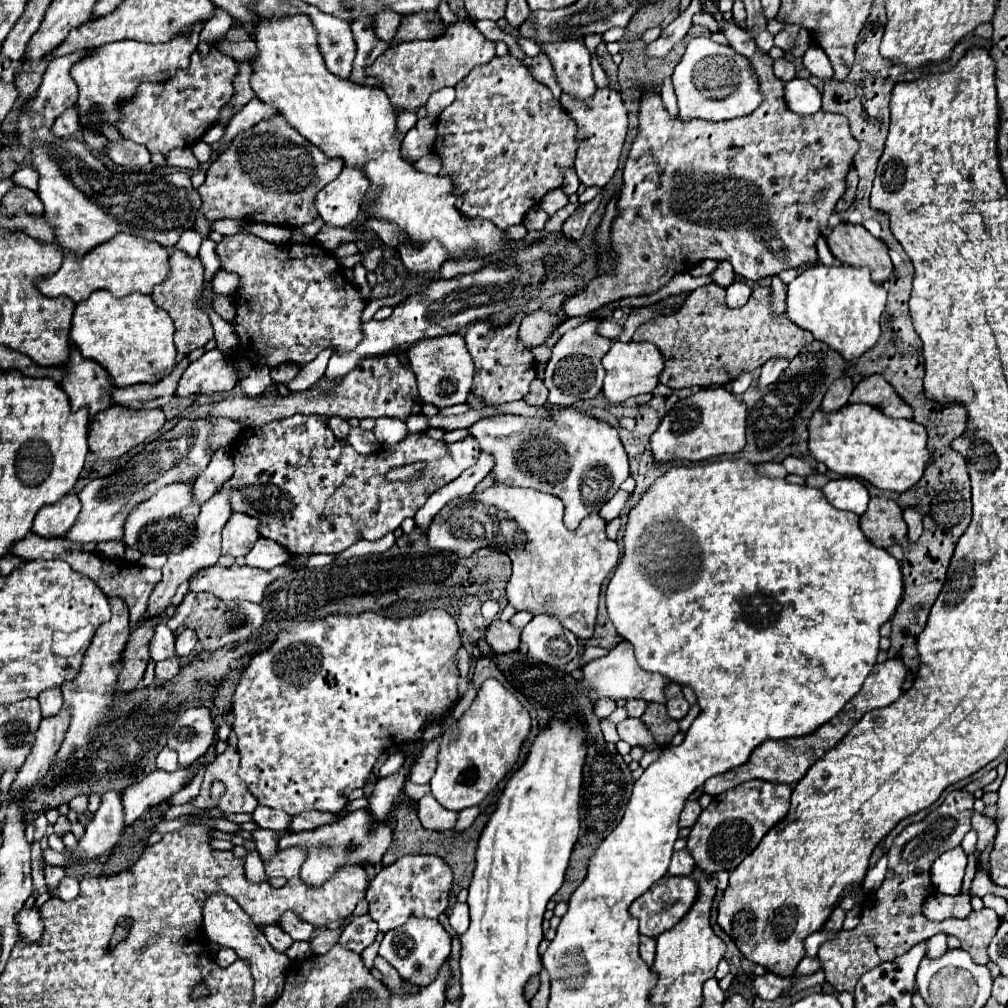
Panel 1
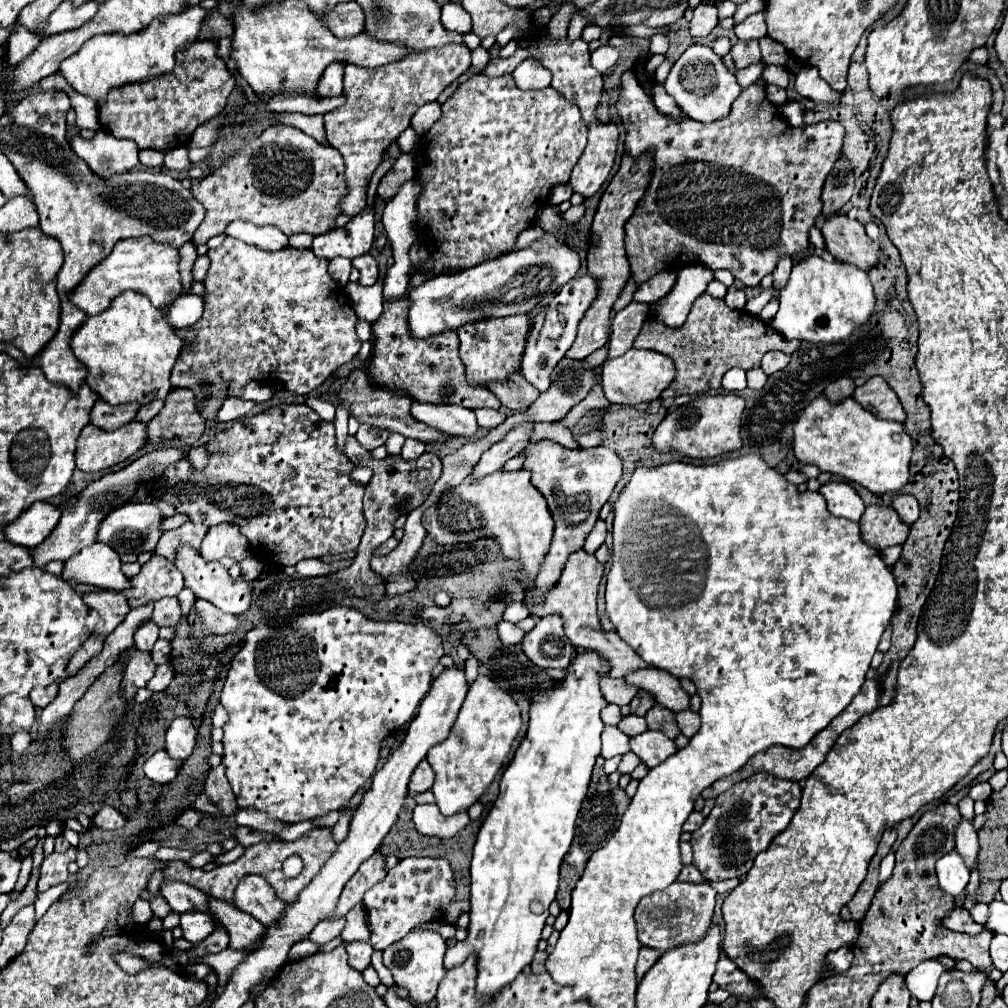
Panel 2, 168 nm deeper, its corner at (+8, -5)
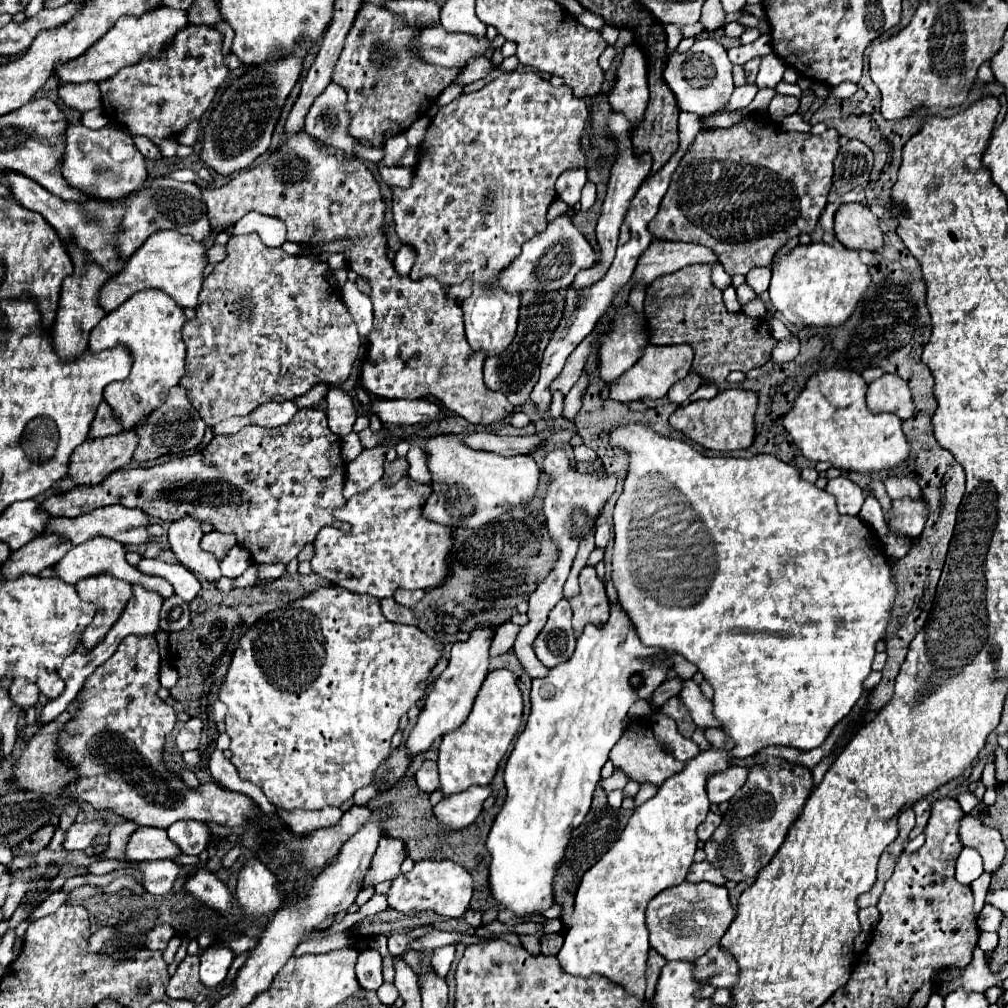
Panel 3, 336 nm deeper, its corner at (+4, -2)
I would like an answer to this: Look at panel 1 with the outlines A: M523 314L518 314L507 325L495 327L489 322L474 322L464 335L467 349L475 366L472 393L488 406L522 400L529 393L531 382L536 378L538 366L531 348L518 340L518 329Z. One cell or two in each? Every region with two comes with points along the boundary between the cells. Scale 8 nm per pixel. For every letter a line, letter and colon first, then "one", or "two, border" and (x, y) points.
A: one

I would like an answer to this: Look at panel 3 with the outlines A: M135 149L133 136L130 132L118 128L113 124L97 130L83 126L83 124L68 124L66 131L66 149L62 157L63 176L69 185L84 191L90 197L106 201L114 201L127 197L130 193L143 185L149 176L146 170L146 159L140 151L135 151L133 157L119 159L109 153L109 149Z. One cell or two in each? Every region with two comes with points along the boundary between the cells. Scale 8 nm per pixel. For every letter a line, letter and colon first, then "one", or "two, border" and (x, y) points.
A: one

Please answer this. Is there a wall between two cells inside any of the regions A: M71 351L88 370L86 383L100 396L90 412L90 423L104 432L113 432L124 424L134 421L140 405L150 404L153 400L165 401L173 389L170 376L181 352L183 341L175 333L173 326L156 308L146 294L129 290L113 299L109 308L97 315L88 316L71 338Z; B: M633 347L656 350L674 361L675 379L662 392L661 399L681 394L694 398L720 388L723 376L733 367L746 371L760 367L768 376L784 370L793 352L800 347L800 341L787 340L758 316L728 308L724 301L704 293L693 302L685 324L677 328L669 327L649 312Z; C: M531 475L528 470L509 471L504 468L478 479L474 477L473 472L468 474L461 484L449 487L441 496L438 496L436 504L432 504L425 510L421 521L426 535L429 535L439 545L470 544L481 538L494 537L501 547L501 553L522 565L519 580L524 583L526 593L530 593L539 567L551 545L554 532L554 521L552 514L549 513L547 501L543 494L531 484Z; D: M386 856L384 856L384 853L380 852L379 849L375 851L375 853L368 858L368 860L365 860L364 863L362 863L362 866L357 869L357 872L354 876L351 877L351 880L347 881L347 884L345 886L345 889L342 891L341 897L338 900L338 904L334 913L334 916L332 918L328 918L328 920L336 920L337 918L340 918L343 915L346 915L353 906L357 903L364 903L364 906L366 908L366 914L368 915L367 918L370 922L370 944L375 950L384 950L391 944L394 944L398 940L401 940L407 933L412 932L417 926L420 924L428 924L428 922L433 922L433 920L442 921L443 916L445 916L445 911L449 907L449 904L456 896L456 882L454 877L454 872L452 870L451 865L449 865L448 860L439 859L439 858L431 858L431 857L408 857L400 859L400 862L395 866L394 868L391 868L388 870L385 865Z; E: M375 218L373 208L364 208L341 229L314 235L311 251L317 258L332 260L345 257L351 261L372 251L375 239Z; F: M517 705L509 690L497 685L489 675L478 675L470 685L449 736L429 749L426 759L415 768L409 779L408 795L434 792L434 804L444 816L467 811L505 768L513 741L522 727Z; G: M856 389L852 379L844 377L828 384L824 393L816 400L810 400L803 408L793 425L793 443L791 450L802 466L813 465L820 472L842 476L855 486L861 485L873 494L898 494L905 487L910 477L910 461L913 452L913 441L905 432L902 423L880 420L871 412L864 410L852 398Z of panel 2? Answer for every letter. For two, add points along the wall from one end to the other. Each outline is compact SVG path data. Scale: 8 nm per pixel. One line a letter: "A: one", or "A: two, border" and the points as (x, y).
A: two, border (100, 398), (111, 405), (127, 402), (136, 402), (139, 405)
B: two, border (790, 355), (777, 350), (768, 351), (760, 359), (760, 366)
C: one
D: two, border (388, 870), (384, 877), (363, 895), (362, 902)
E: one
F: two, border (425, 759), (428, 761), (434, 774), (433, 786), (429, 790)
G: two, border (824, 392), (831, 401), (839, 401), (845, 397), (851, 397)

